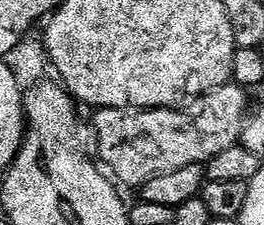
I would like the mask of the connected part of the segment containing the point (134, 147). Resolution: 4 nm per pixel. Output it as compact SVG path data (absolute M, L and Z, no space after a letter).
M235 82L225 84L224 87L209 93L208 99L205 101L207 104L203 106L202 112L186 112L187 110L176 108L97 109L93 113L94 132L98 135L99 157L97 156L97 159L109 169L113 179L119 185L127 184L134 190L141 189L142 185L160 174L180 170L180 166L205 165L212 158L216 158L216 154L224 154L224 150L228 150L241 141L242 131L246 125L248 115L246 94L248 94L247 89Z

